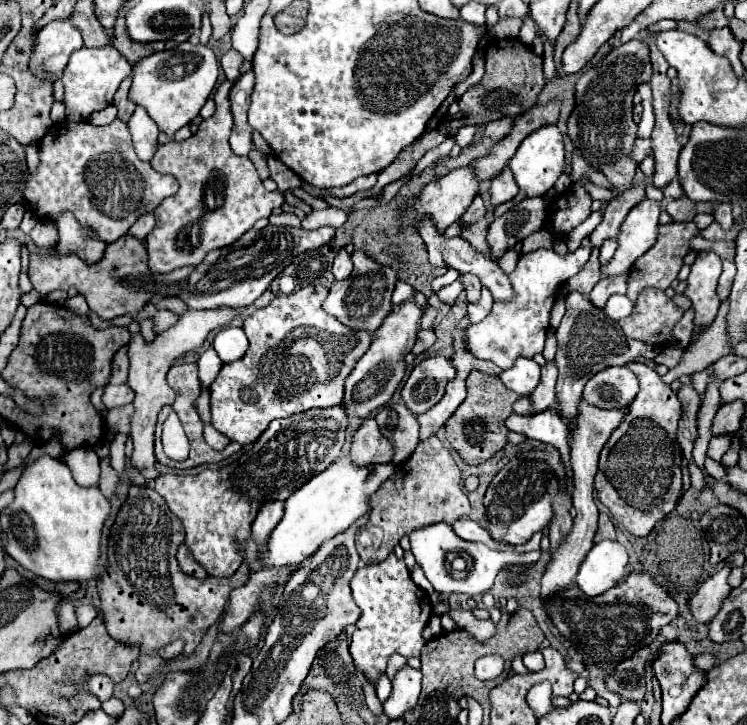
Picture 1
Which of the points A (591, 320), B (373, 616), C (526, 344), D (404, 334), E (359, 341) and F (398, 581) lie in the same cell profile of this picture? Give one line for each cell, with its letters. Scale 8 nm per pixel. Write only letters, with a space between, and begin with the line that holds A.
A
B F
C
D
E

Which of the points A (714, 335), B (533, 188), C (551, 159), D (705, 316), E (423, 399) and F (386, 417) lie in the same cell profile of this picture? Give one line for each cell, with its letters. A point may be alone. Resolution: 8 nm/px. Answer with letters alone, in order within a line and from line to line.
A
B C
D
E
F

